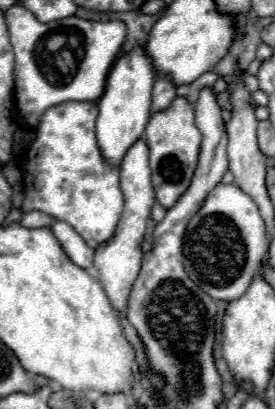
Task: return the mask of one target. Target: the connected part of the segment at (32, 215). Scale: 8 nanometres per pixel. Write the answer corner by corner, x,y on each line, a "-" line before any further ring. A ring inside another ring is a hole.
28,212
20,222
26,228
44,228
44,226
52,226
56,220
44,212

